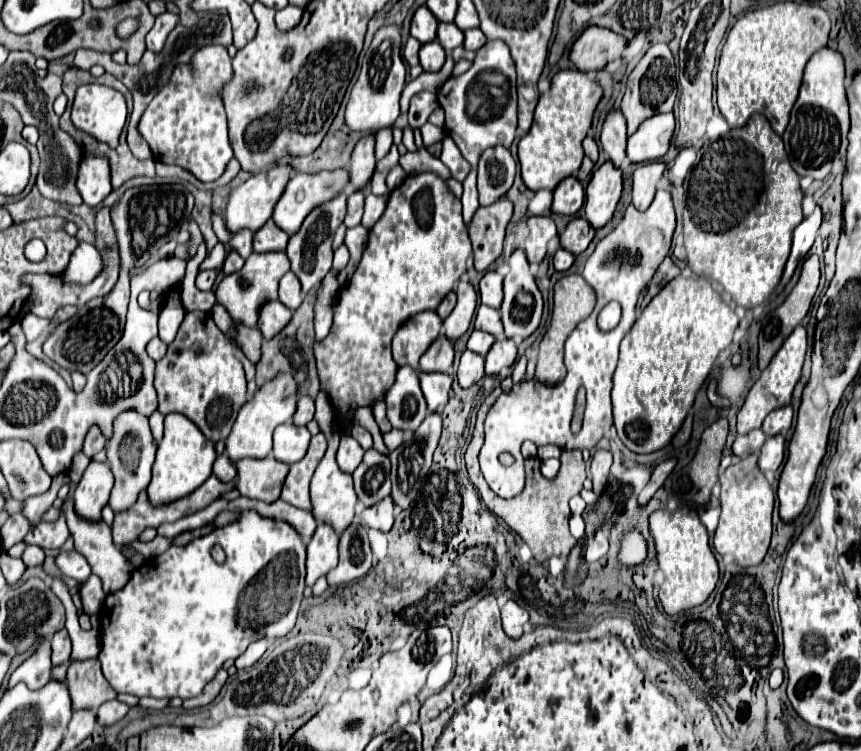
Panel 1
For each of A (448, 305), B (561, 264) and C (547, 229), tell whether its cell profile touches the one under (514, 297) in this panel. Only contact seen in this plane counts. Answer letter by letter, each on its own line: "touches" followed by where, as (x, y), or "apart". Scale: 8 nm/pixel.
A: apart
B: apart
C: touches (525, 256)

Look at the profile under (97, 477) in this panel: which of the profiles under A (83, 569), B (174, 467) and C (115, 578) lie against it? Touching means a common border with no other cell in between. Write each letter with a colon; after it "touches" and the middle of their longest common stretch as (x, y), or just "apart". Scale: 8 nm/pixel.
A: apart
B: apart
C: touches (83, 518)

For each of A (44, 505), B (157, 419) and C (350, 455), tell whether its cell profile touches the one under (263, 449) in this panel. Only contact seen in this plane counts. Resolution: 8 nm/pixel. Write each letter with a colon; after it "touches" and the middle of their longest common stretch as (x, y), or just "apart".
A: apart
B: apart
C: apart

